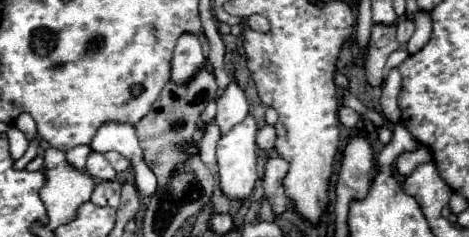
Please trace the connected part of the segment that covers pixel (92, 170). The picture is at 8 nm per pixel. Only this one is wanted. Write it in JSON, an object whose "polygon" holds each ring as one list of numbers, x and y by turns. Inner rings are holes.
{"polygon":[[91,152,89,160,87,160,87,172,89,172,89,176,99,178,99,180,115,180,117,178,117,172,113,170,113,166,99,152]]}

